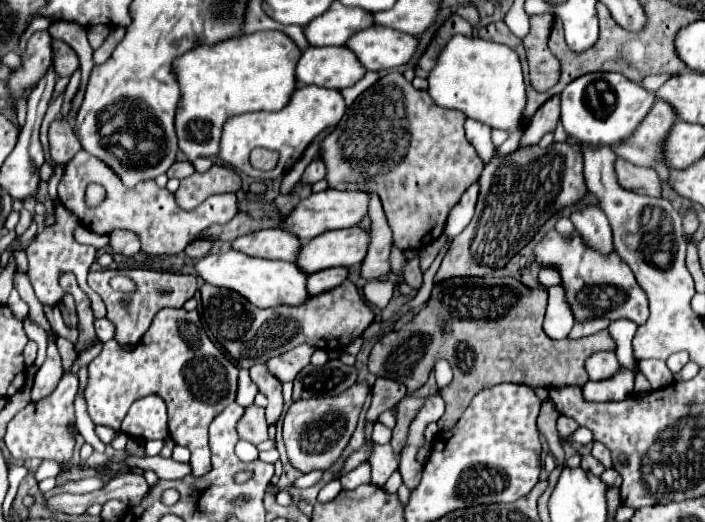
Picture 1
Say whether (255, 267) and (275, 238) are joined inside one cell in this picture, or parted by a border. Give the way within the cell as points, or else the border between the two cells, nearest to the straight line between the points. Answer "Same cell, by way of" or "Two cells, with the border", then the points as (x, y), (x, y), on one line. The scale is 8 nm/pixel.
Two cells, with the border (230, 247), (233, 250), (238, 250), (239, 252), (242, 252), (243, 254), (248, 254), (249, 256), (256, 256), (259, 258), (271, 260), (296, 261)

